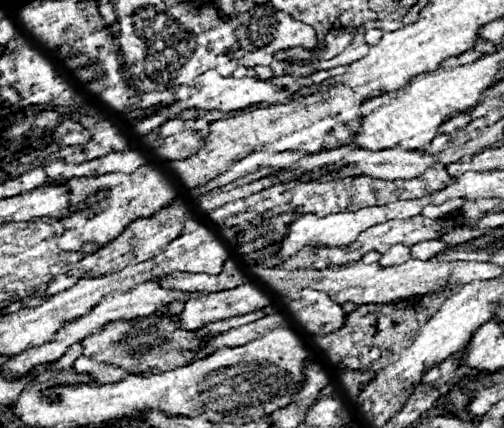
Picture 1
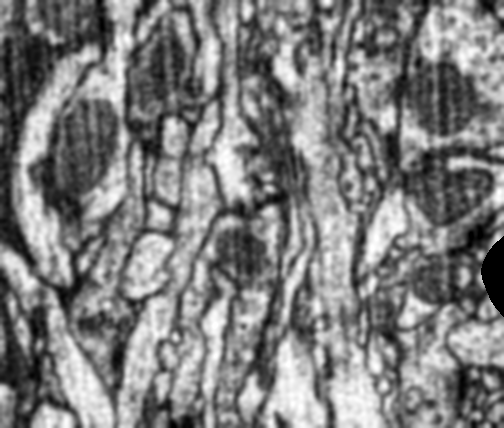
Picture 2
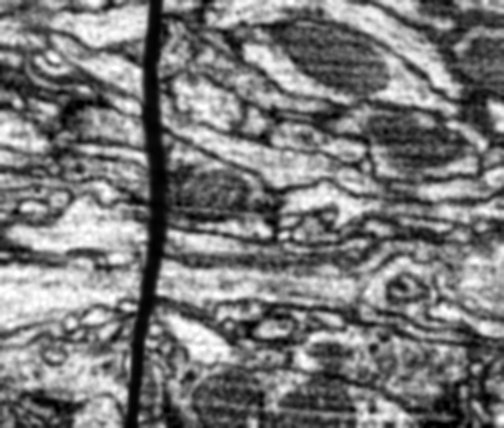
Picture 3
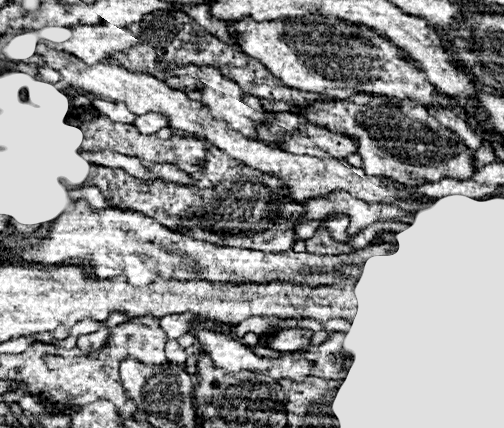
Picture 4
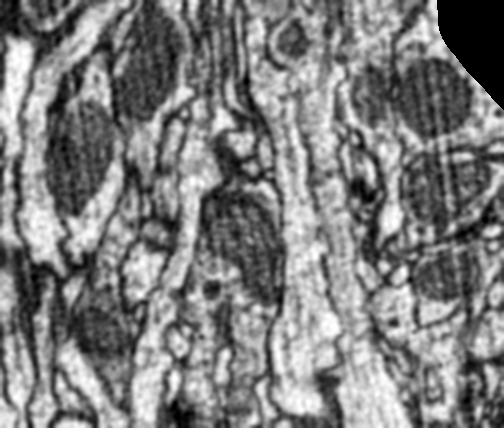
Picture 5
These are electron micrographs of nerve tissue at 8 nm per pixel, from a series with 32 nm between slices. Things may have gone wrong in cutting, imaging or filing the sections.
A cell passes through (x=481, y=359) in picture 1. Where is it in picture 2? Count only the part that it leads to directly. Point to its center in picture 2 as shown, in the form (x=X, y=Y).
(x=51, y=422)

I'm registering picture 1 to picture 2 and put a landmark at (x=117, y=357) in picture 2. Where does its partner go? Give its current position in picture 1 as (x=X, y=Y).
(x=411, y=304)

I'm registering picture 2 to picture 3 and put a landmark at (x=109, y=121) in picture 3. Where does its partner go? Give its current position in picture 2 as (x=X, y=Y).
(x=179, y=399)

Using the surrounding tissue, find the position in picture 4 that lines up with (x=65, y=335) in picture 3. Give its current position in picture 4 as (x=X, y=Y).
(x=59, y=341)

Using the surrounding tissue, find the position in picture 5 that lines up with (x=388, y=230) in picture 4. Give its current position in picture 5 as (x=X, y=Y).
(x=235, y=91)

